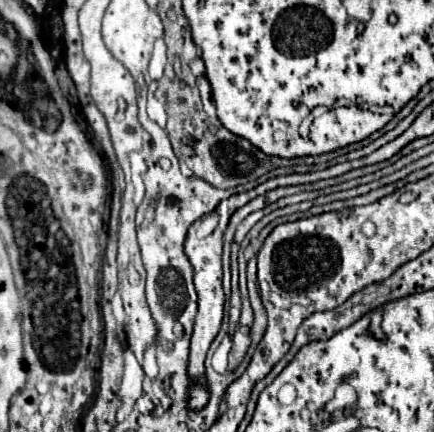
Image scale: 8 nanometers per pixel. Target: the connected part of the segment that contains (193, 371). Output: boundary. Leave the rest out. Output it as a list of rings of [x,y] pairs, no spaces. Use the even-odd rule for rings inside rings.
[[[226,215],[220,219],[220,225],[216,227],[216,231],[204,239],[194,239],[194,225],[188,229],[186,241],[184,241],[184,253],[194,269],[194,287],[198,293],[198,315],[194,321],[194,333],[192,333],[192,343],[190,343],[190,367],[188,373],[192,377],[192,387],[190,387],[190,409],[202,409],[208,401],[208,391],[202,385],[202,377],[204,377],[204,359],[206,359],[206,351],[210,347],[210,343],[214,341],[214,337],[218,335],[220,323],[222,323],[222,309],[224,309],[224,291],[222,291],[222,265],[220,265],[220,257],[222,257],[222,235],[226,229]]]

